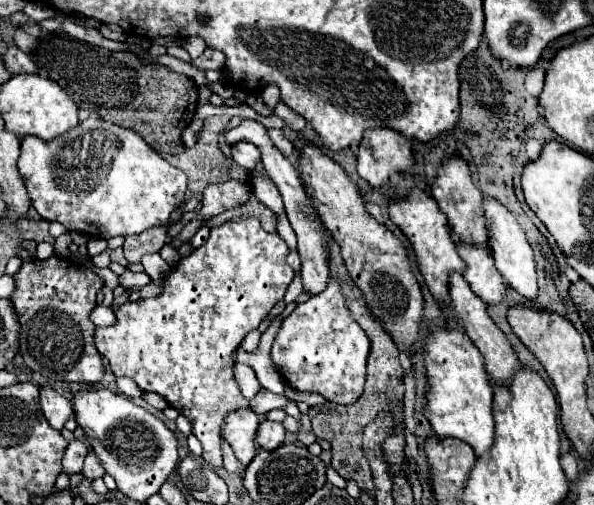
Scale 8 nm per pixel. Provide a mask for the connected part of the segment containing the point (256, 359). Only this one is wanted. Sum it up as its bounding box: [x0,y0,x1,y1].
[233,315,285,393]

